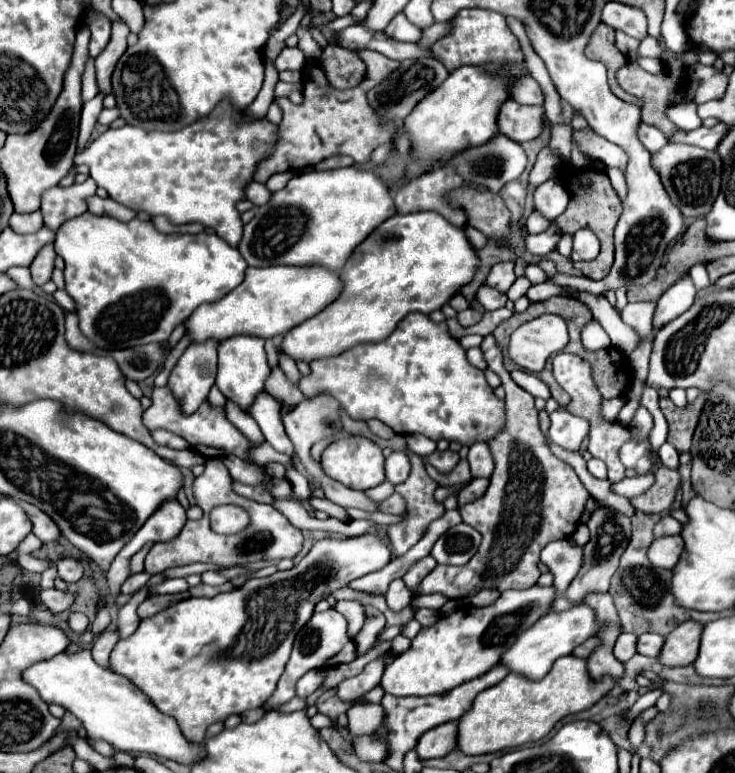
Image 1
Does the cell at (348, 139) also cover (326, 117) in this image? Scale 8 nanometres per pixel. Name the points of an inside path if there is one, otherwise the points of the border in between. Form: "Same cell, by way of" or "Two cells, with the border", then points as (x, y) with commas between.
Same cell, by way of (339, 127)

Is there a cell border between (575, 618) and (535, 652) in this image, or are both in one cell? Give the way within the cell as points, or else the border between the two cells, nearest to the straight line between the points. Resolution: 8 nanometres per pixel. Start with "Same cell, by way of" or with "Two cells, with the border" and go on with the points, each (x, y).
Same cell, by way of (557, 634)

